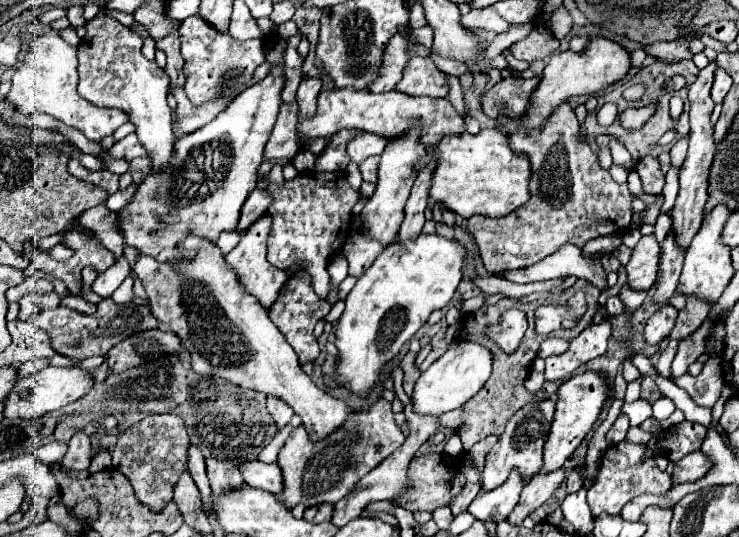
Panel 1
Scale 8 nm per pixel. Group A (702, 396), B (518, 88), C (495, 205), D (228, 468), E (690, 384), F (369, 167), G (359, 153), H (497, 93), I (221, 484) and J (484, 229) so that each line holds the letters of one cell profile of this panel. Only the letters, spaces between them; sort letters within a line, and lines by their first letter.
A E
B H
C
D I
F
G
J

